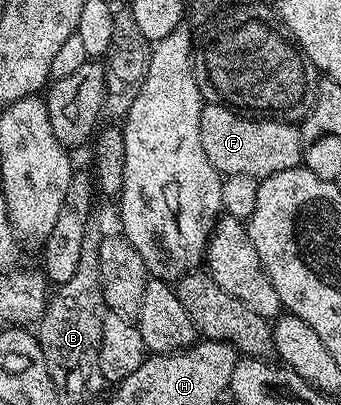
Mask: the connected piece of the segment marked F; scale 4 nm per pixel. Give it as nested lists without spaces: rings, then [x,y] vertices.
[[[209,102],[203,107],[199,127],[201,128],[201,148],[205,148],[205,156],[209,156],[209,164],[213,164],[213,168],[223,176],[240,174],[262,180],[277,172],[291,170],[303,161],[300,127],[290,122],[275,122],[271,118],[244,116],[234,110],[226,110],[216,102]]]

